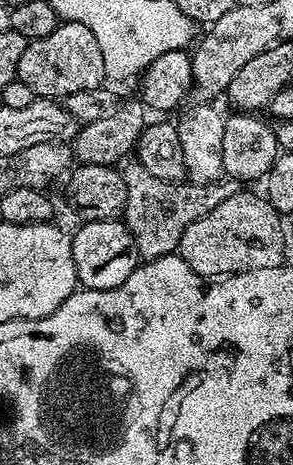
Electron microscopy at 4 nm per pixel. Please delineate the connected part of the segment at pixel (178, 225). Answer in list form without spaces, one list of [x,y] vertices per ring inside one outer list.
[[[136,159],[130,160],[121,169],[121,174],[123,183],[127,183],[127,203],[123,220],[135,239],[139,255],[145,261],[176,254],[183,239],[183,231],[187,231],[187,227],[191,227],[195,219],[203,219],[207,211],[215,211],[215,207],[219,207],[223,199],[231,199],[231,195],[242,192],[243,189],[242,182],[232,179],[225,179],[213,185],[155,179],[155,175],[151,175],[151,171],[147,171],[147,167],[143,167]]]

